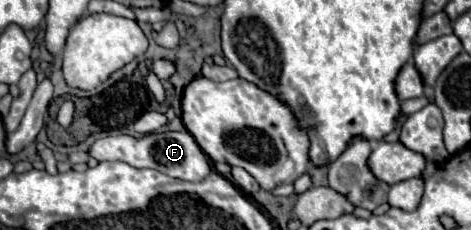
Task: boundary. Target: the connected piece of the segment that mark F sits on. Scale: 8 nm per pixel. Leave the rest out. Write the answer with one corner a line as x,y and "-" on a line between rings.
183,130
183,132
153,132
153,134
145,134
141,138
127,136
127,134
105,136
105,138
95,140
91,144
91,148
87,150
87,154
99,162
101,160
121,160
133,168
153,168
153,170
159,170
171,178
189,180
189,182
199,182
211,172
209,158
203,154
199,144
187,130

